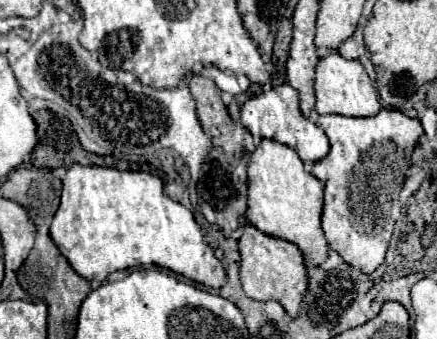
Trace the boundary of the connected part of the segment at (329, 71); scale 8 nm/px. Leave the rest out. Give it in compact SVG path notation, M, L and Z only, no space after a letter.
M337 52L321 58L317 64L317 78L314 82L319 114L343 114L343 116L375 116L381 110L379 94L371 86L371 80L359 60L347 60Z

